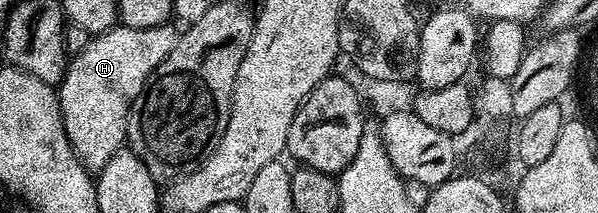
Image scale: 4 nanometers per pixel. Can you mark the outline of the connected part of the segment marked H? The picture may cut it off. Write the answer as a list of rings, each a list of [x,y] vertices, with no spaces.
[[[170,23],[148,28],[125,28],[116,26],[100,36],[91,36],[88,45],[80,53],[70,57],[67,72],[63,75],[62,82],[57,85],[59,94],[59,109],[63,115],[65,134],[77,154],[77,158],[88,172],[97,174],[124,147],[127,139],[127,119],[129,110],[141,94],[147,79],[165,62],[165,58],[173,50],[177,39],[177,32],[171,29]]]

